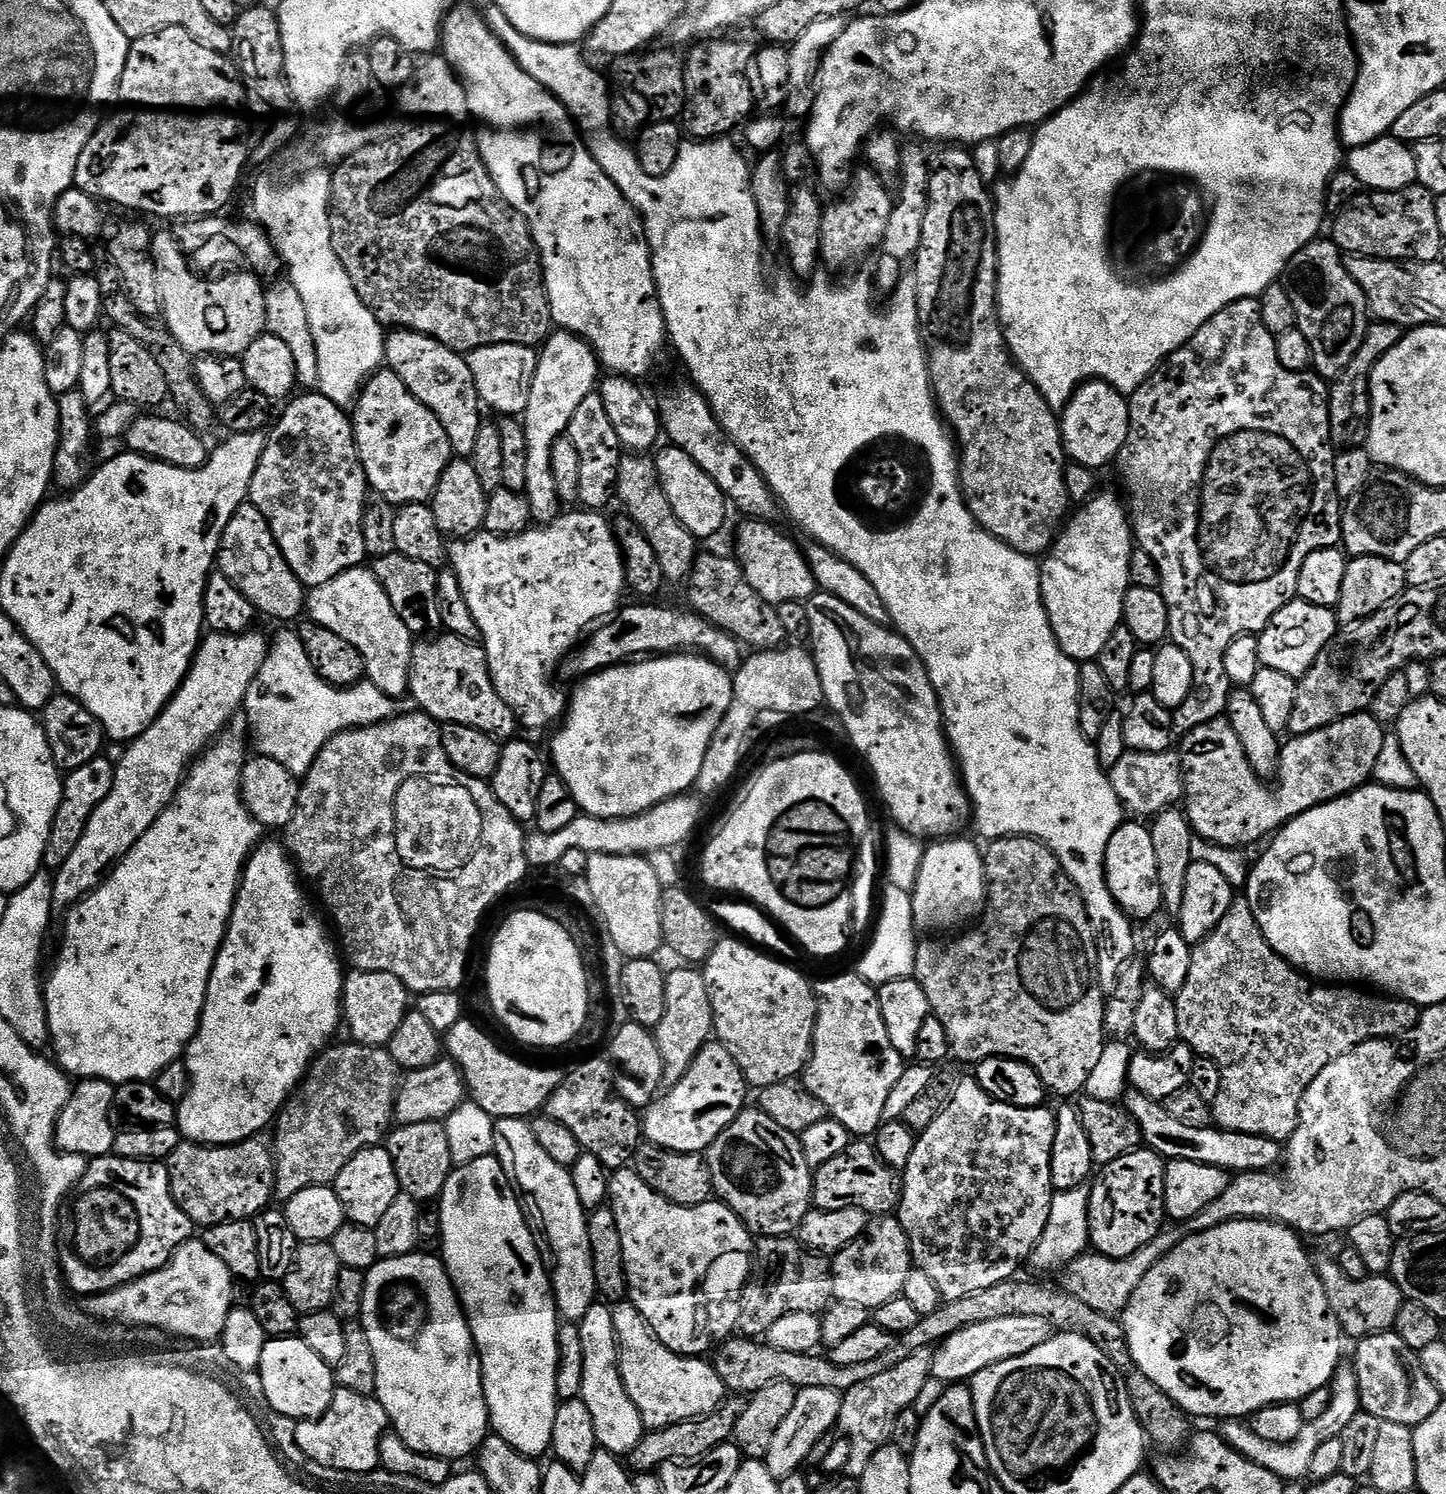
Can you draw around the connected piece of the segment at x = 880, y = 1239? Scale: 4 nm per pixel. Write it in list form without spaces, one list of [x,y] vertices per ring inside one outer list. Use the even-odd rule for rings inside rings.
[[[885,1214],[869,1219],[866,1230],[850,1246],[831,1257],[832,1295],[836,1300],[851,1302],[874,1310],[901,1295],[906,1278],[912,1273],[912,1251],[895,1215]]]

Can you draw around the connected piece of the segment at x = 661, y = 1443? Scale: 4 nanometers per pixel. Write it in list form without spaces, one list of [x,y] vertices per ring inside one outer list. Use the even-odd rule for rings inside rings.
[[[732,1394],[725,1399],[722,1410],[717,1410],[710,1416],[702,1416],[699,1420],[687,1420],[678,1422],[674,1426],[645,1431],[638,1446],[634,1446],[634,1450],[627,1455],[627,1467],[633,1473],[656,1472],[664,1464],[703,1460],[704,1456],[714,1451],[718,1445],[727,1444],[732,1440],[734,1426],[738,1426],[738,1418],[742,1418],[747,1405],[747,1395]]]

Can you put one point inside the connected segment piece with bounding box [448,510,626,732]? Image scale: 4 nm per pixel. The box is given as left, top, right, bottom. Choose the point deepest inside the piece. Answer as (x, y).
(534, 594)

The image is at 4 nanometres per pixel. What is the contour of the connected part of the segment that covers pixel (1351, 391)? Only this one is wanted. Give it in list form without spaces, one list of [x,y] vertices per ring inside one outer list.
[[[1385,320],[1369,323],[1366,334],[1362,338],[1362,346],[1358,346],[1358,354],[1350,362],[1344,373],[1336,377],[1328,393],[1328,409],[1330,410],[1330,430],[1332,443],[1337,449],[1364,448],[1368,443],[1370,418],[1372,417],[1372,367],[1394,350],[1405,336],[1405,329],[1398,324]]]

